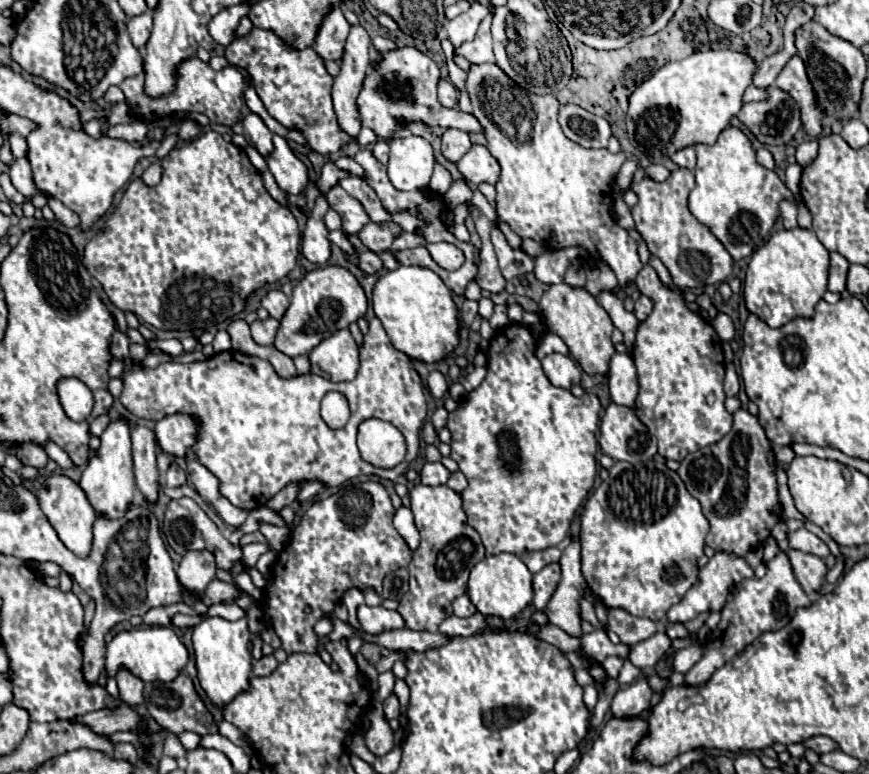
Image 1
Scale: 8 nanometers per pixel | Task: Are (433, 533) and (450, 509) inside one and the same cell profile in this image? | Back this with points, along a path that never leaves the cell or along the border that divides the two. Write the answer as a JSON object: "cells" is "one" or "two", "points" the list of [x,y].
{"cells":"one","points":[[438,517]]}

